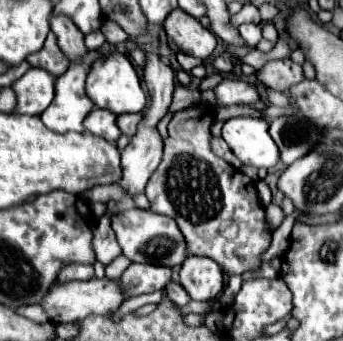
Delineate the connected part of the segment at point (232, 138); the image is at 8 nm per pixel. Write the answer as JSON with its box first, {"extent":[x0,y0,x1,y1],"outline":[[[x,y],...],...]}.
{"extent":[221,117,279,169],"outline":[[[235,117],[225,121],[221,133],[243,165],[273,169],[279,163],[279,149],[267,129],[269,125],[265,119]]]}

